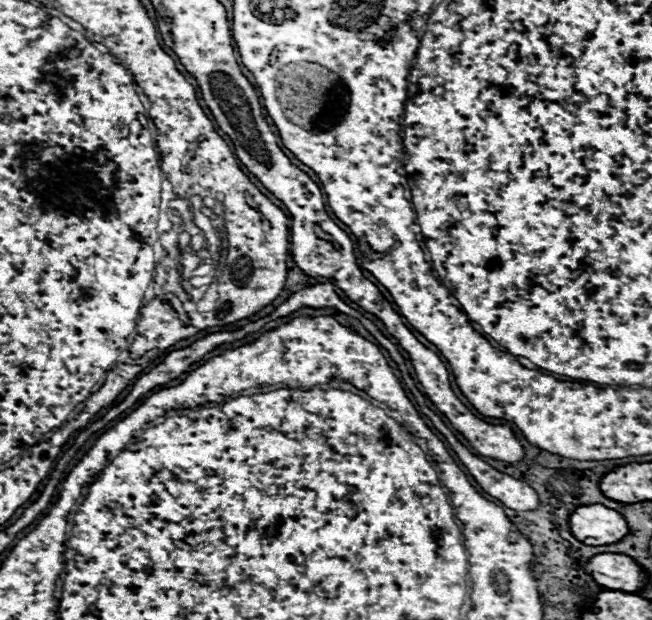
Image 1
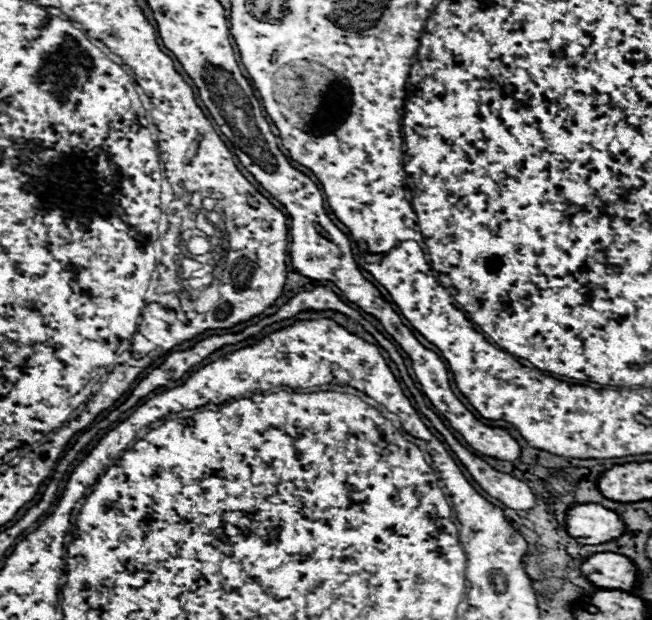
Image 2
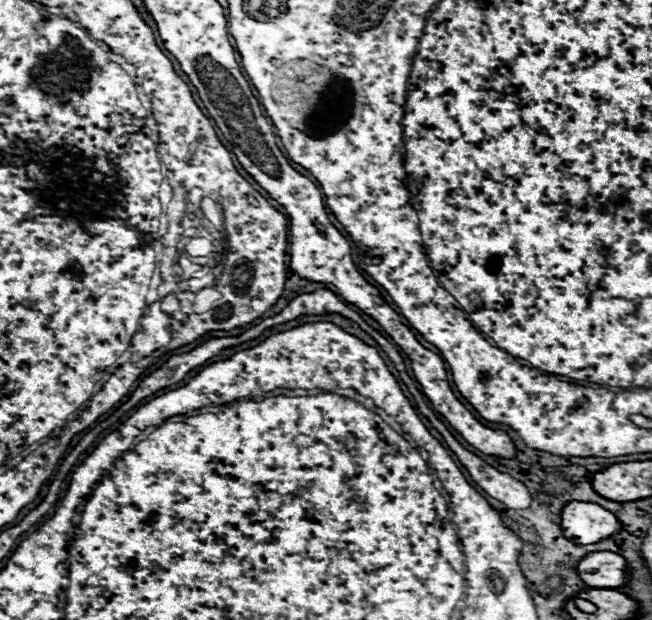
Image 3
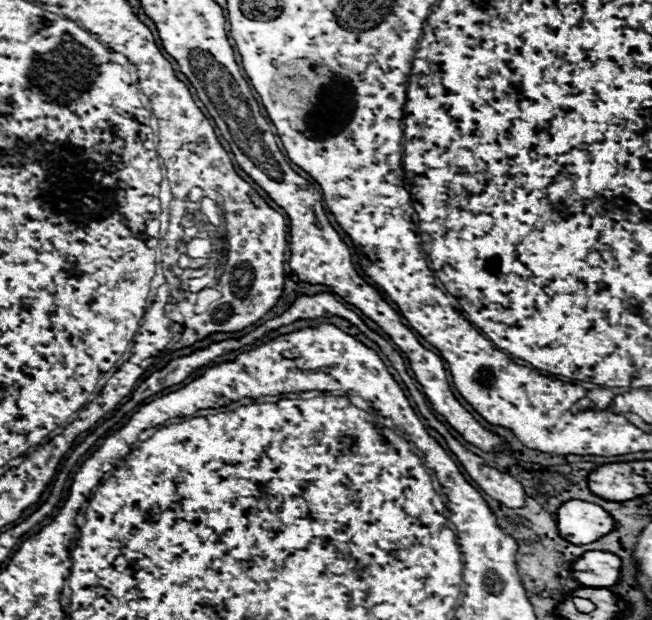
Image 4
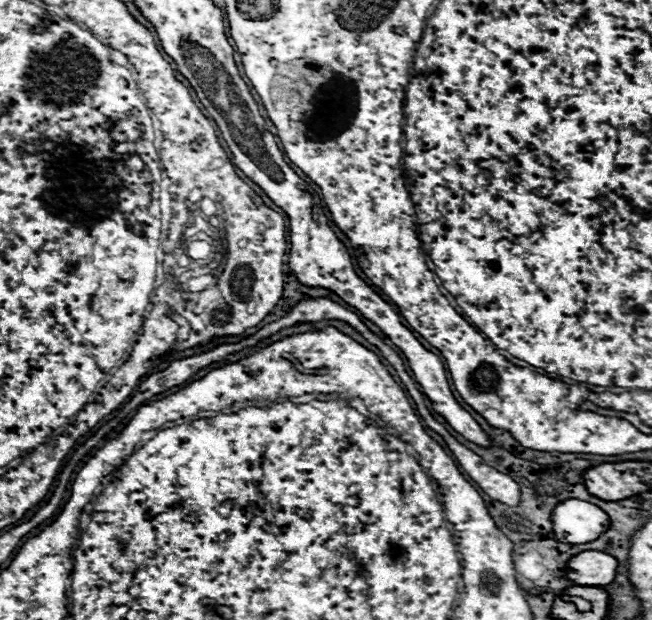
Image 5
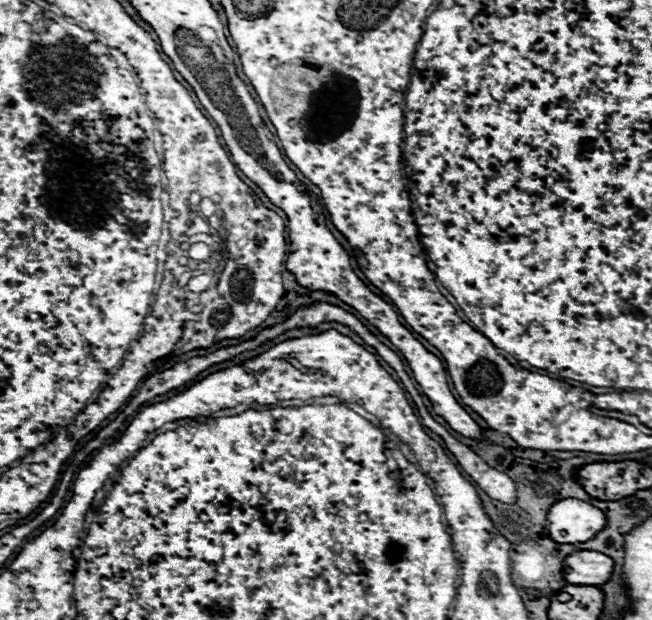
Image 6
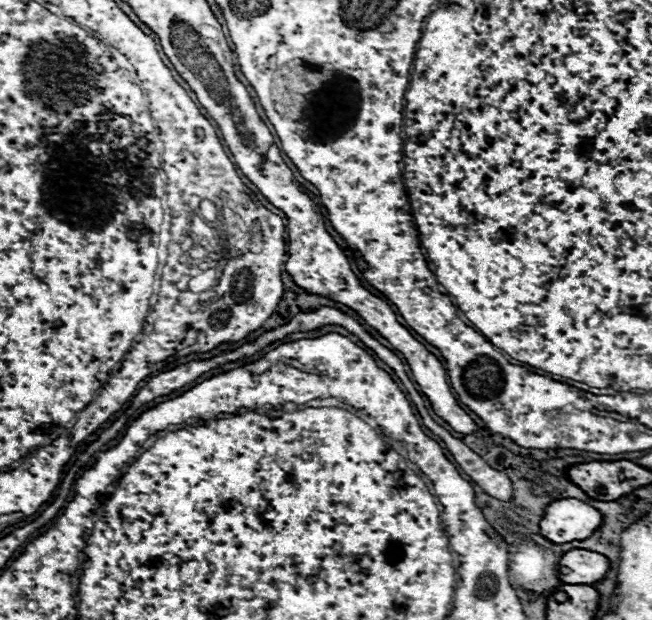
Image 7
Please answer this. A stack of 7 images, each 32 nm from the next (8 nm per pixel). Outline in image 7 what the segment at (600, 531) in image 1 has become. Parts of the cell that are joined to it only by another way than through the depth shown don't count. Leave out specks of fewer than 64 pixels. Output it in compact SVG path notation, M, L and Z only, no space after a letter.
M576 498L552 502L540 522L542 534L556 544L586 540L598 526L602 526L602 514Z

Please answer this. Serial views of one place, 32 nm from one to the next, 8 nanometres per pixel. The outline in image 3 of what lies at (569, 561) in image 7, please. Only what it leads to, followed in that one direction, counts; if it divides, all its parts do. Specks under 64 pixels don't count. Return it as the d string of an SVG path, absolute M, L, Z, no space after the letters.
M592 552L578 564L578 574L594 588L622 588L628 584L626 560L614 552Z

